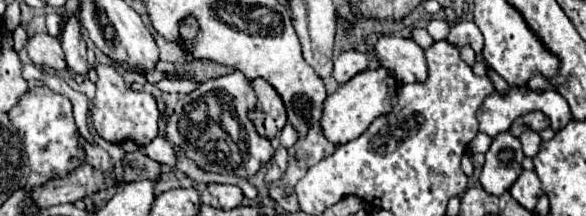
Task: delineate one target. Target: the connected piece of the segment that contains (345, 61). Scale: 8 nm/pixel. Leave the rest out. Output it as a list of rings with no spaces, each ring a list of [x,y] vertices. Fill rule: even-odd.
[[[347,50],[347,52],[341,52],[337,58],[335,58],[335,66],[333,66],[333,78],[339,82],[339,84],[345,84],[349,82],[353,76],[365,72],[369,66],[369,60],[363,52],[357,52],[357,50]]]

